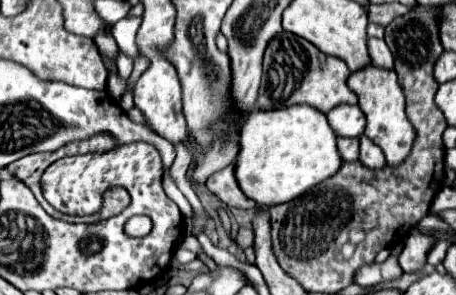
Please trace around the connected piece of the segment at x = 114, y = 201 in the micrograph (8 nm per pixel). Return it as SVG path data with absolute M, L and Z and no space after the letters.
M113 187L104 192L104 196L102 196L102 208L100 208L96 214L90 214L89 216L69 216L62 214L62 212L59 212L56 208L50 208L48 202L46 202L46 208L48 208L48 214L50 214L50 216L60 218L60 220L64 220L64 222L94 224L94 222L98 222L98 220L110 218L110 216L114 216L114 214L120 214L129 204L130 195L127 190L122 187Z

